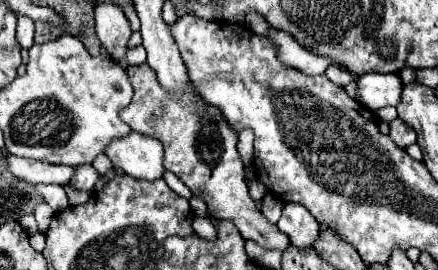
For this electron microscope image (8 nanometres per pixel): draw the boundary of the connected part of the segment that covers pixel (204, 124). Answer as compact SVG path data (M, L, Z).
M147 64L129 66L127 74L129 74L129 80L131 80L131 86L135 90L135 94L133 94L131 104L121 110L121 120L125 124L129 124L133 132L157 138L165 146L165 162L163 162L165 168L169 172L173 172L175 176L179 176L183 180L183 184L189 186L193 196L201 198L207 204L207 210L213 218L233 220L237 230L241 232L241 236L245 240L253 240L265 250L287 250L289 248L289 238L275 224L269 224L269 220L257 210L255 202L249 196L249 190L247 190L247 184L245 184L245 168L243 168L243 162L241 162L239 152L237 152L237 136L225 124L225 120L221 118L221 112L217 108L205 104L199 98L199 94L195 92L193 86L183 98L177 98L177 96L169 94L167 90L163 90L159 86L155 72Z

